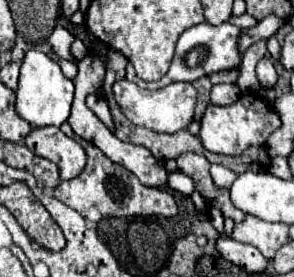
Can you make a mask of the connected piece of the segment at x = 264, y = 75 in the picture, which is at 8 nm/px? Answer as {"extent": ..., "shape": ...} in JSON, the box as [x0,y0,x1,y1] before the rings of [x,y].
{"extent":[256,56,278,86],"shape":[[[264,56],[258,66],[256,66],[256,76],[260,80],[262,86],[274,86],[276,80],[278,80],[278,74],[276,74],[276,68],[272,64],[272,60],[268,56]]]}

